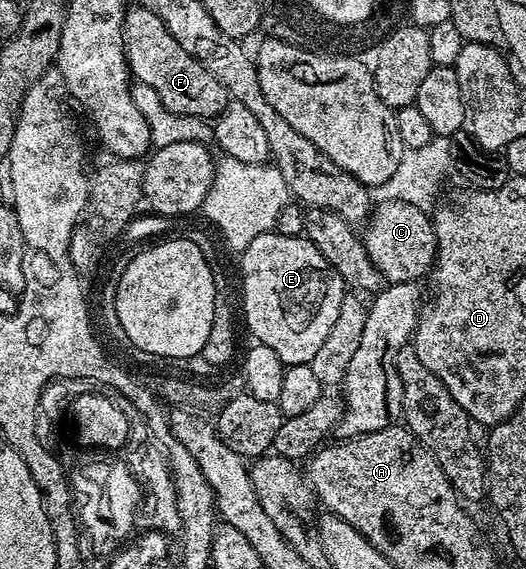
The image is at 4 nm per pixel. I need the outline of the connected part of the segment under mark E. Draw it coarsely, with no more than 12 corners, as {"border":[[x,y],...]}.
{"border":[[310,238],[241,253],[243,315],[284,365],[310,363],[345,294]]}

